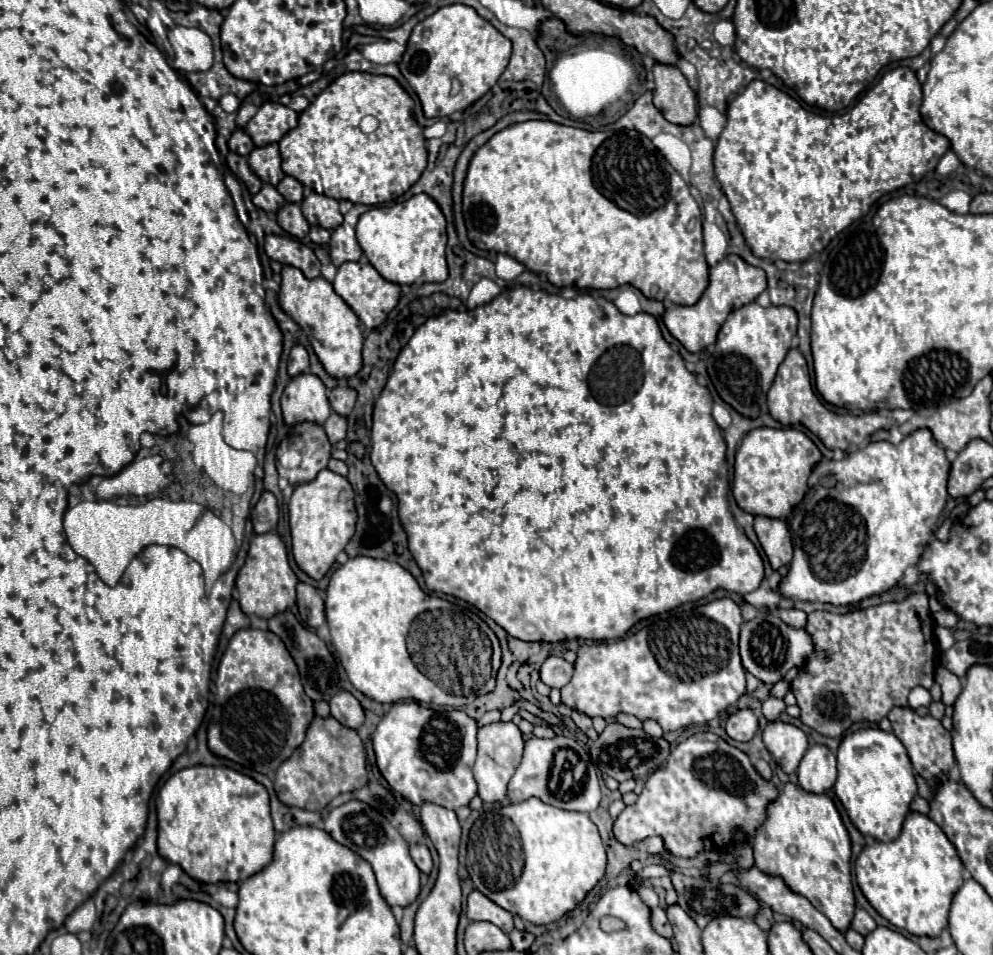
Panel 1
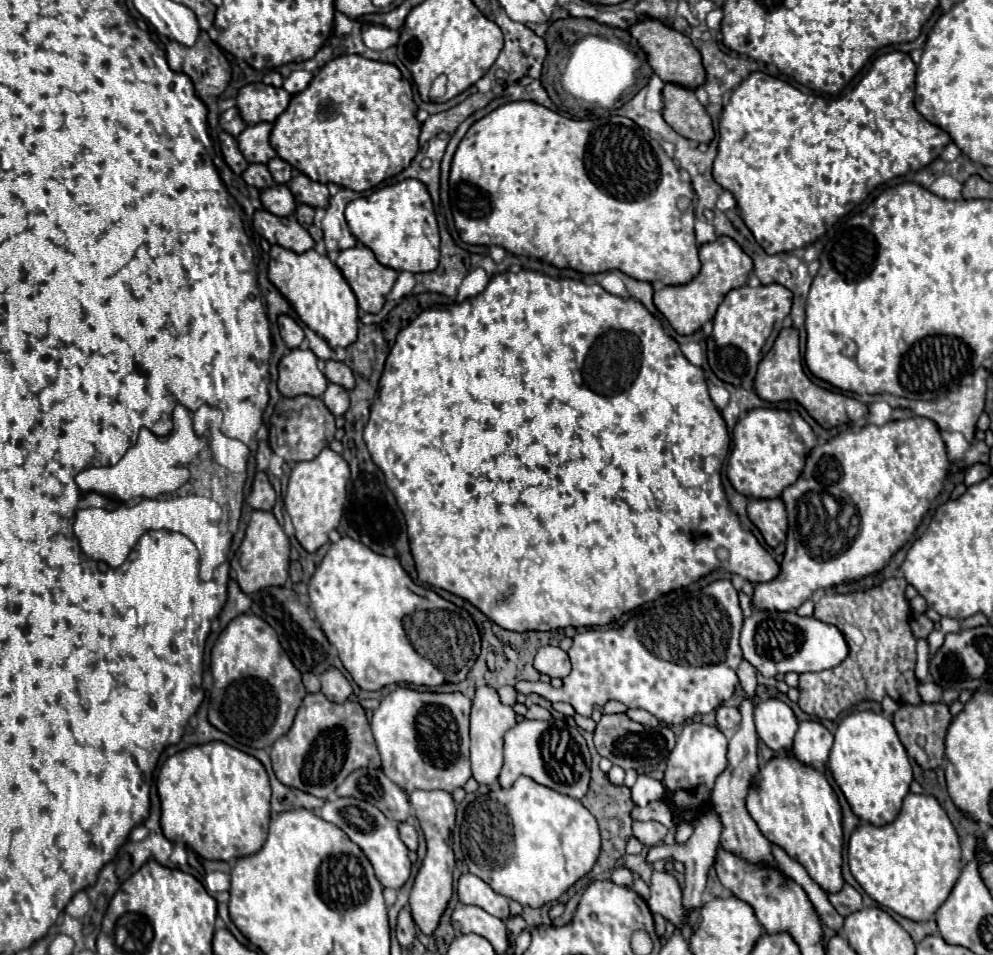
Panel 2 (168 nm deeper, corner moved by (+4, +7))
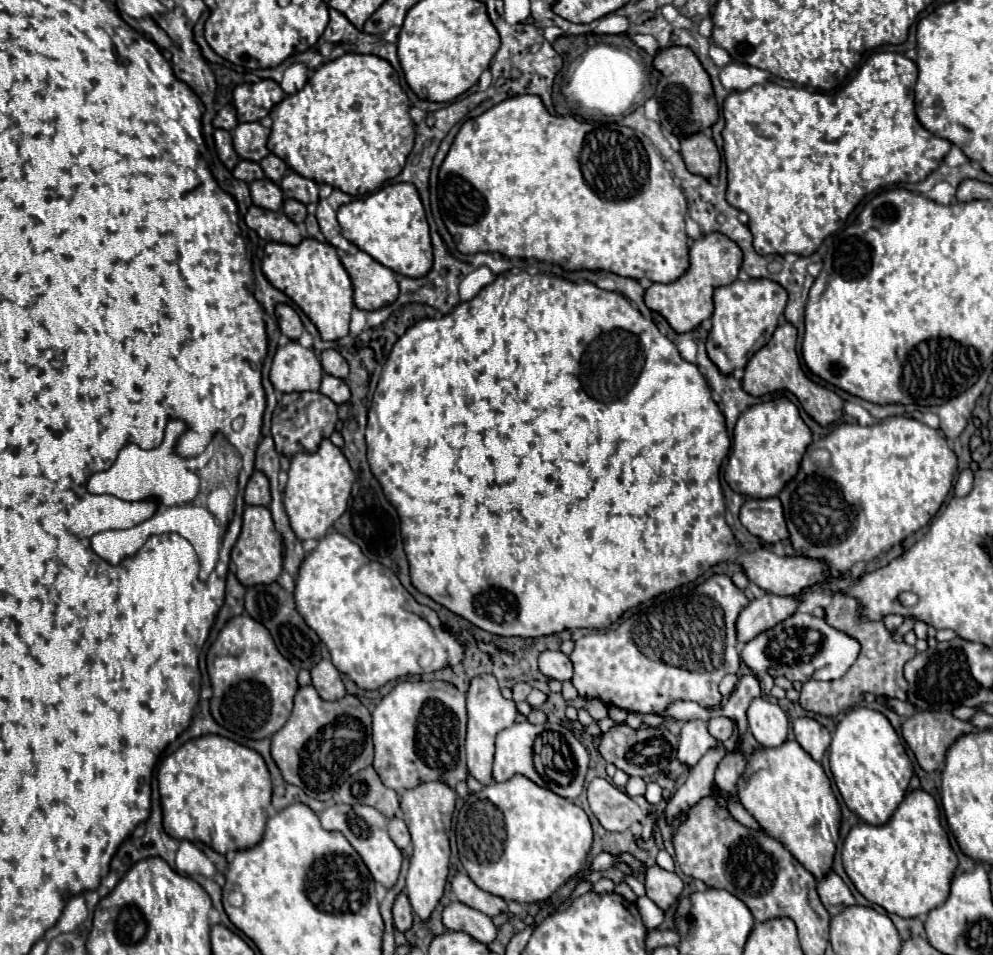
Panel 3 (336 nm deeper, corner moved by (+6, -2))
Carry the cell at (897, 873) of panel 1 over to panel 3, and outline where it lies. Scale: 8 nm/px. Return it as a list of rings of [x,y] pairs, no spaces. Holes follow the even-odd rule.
[[[922,789],[908,793],[886,825],[852,827],[844,841],[842,861],[846,875],[870,903],[904,919],[924,917],[942,905],[958,867],[958,857],[940,823],[938,803]]]

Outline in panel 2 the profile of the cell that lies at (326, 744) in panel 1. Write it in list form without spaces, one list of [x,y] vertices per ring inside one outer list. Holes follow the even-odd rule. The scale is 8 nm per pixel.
[[[322,692],[306,694],[292,728],[270,748],[272,768],[278,780],[286,786],[328,798],[344,778],[356,768],[378,768],[380,756],[372,738],[372,730],[362,704],[346,700],[344,704],[330,702]]]

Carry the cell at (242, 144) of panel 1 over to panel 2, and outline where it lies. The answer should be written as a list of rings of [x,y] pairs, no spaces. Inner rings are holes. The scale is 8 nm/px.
[[[234,106],[234,108],[228,108],[228,110],[224,110],[224,112],[220,114],[220,126],[222,126],[222,130],[230,132],[232,136],[238,136],[238,134],[246,128],[246,124],[244,124],[244,120],[240,118],[240,112],[238,112],[236,106]]]

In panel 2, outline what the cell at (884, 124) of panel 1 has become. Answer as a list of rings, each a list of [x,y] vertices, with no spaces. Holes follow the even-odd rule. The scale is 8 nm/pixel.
[[[894,50],[888,54],[878,56],[870,70],[864,74],[864,78],[848,92],[842,94],[838,98],[822,98],[822,96],[812,96],[812,94],[804,94],[798,88],[794,88],[792,84],[768,76],[764,72],[752,72],[730,96],[728,106],[724,106],[722,114],[720,114],[720,144],[718,144],[718,156],[714,160],[714,180],[724,188],[730,190],[738,202],[740,208],[740,216],[746,222],[746,226],[752,230],[756,242],[764,248],[764,252],[768,254],[778,254],[778,252],[792,252],[796,248],[804,248],[808,244],[812,244],[814,240],[818,240],[830,226],[834,226],[842,216],[846,216],[848,212],[852,212],[858,204],[862,204],[866,200],[866,196],[880,186],[882,182],[896,178],[896,176],[904,176],[910,168],[912,168],[912,160],[914,164],[918,164],[918,170],[928,166],[932,160],[936,160],[942,150],[946,148],[946,144],[950,144],[950,136],[948,132],[944,132],[942,128],[930,124],[928,120],[924,120],[916,108],[914,108],[914,80],[916,80],[917,65],[912,62],[910,54]]]

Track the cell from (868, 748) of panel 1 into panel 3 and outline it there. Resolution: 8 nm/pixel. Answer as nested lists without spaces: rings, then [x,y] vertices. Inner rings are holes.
[[[852,709],[838,723],[828,755],[834,783],[848,809],[868,825],[884,825],[902,803],[912,779],[910,759],[890,721],[874,709]]]

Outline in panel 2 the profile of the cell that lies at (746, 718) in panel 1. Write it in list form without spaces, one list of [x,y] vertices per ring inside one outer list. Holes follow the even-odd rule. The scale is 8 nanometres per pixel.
[[[720,706],[716,710],[716,722],[722,732],[732,732],[740,724],[740,712],[734,706]]]

